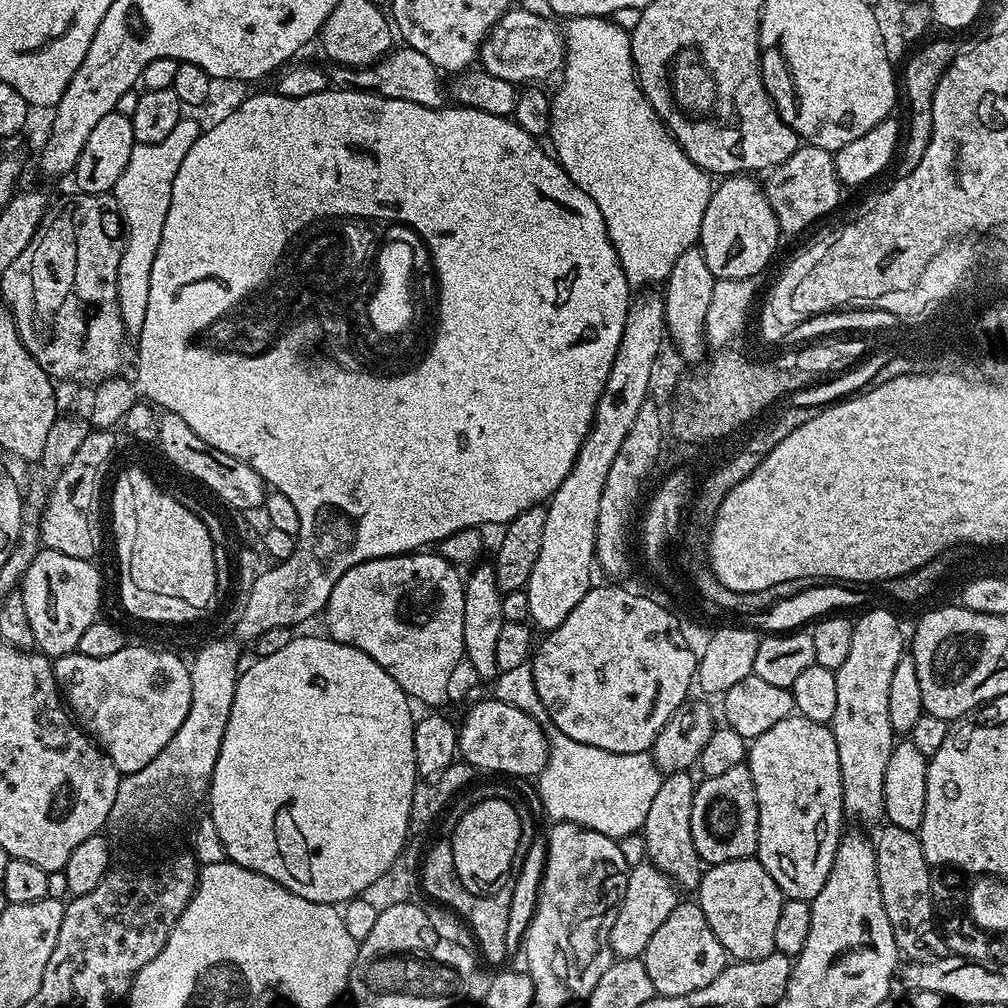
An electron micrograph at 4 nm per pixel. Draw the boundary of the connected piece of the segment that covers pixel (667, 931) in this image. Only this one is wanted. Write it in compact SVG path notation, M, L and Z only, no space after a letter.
M680 902L670 918L666 918L666 922L654 930L654 938L650 938L642 959L656 995L677 996L690 994L690 990L702 990L702 986L710 986L710 982L722 974L730 957L724 951L722 942L714 938L714 930L710 930L710 922L706 922L706 914L702 914L699 903Z

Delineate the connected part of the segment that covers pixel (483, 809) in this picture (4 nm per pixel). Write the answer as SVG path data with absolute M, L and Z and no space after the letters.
M488 799L473 803L460 816L456 829L450 833L452 849L454 850L454 870L458 870L458 878L470 894L489 896L507 882L509 872L514 862L515 852L519 848L520 820L517 805L511 799Z

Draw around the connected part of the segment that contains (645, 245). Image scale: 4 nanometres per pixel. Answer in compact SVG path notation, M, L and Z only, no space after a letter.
M574 16L567 21L568 25L563 25L562 35L564 38L564 67L562 75L559 77L560 85L556 88L556 93L551 93L552 117L548 127L548 136L552 140L551 151L558 161L564 173L572 179L572 182L579 186L586 195L590 197L602 210L602 218L606 222L606 230L610 242L620 259L622 270L626 274L629 285L633 289L645 287L644 284L644 264L664 264L670 260L668 248L664 245L664 240L668 240L676 232L676 196L701 196L707 198L712 195L714 180L703 168L698 167L691 158L683 152L678 141L672 137L671 132L664 127L664 121L660 115L650 106L650 102L645 98L644 91L640 88L640 81L636 79L636 67L632 61L632 37L627 31L624 32L615 24L615 19L602 16Z

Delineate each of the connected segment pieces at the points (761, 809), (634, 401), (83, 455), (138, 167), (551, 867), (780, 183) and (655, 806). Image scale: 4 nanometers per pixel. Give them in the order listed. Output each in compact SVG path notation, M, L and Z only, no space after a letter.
M793 714L782 718L775 726L770 726L766 734L758 734L756 739L751 741L746 757L746 763L750 770L750 778L754 778L754 794L758 798L758 846L756 847L755 859L759 860L761 866L774 878L774 882L789 900L811 901L822 890L826 878L830 874L830 866L834 862L834 854L840 845L842 829L840 823L846 820L844 815L844 791L840 781L840 767L838 766L838 746L834 742L834 734L827 724L810 722L810 718L802 718L799 714Z
M659 291L647 292L629 303L622 342L618 342L618 354L614 354L614 366L610 366L606 386L592 419L592 428L578 450L570 474L566 474L562 486L558 486L546 504L542 546L526 587L531 623L537 629L540 627L544 634L562 626L562 622L566 622L566 614L582 602L594 584L592 568L594 572L598 505L602 502L606 474L610 474L610 465L622 447L638 410L642 410L649 399L648 387L652 384L652 371L660 356L660 343L666 340L664 297Z
M89 431L87 438L78 446L78 454L70 458L70 464L48 495L44 512L40 515L40 543L58 554L70 554L70 558L92 560L100 548L100 500L96 491L100 488L100 475L116 448L115 431Z
M182 116L177 126L170 130L168 137L162 138L162 142L136 144L130 152L130 161L126 162L126 167L113 188L112 195L118 202L125 228L122 257L118 262L116 297L120 317L129 335L138 336L145 322L150 273L154 258L157 257L166 214L169 213L174 178L178 176L179 166L190 152L190 147L199 138L201 131L202 124L196 119Z
M556 822L551 827L552 833L546 836L547 860L544 863L536 912L525 930L522 943L522 957L528 963L526 971L532 977L532 983L536 986L536 1000L540 1002L556 1000L559 996L564 1000L572 1000L575 996L587 998L590 990L594 990L594 982L602 978L606 963L605 924L619 899L624 896L630 871L630 863L613 837L598 834L581 824Z
M804 144L786 162L771 169L763 181L764 193L778 218L781 233L804 232L815 220L828 216L840 204L842 185L832 161L833 153L813 144Z
M685 771L667 774L661 779L658 792L654 796L654 801L650 802L649 813L646 814L642 837L644 836L644 846L649 863L665 873L679 889L695 891L700 885L704 866L697 850L694 849L693 835L690 832L690 813L696 785L695 779L692 780L691 776L691 773Z

